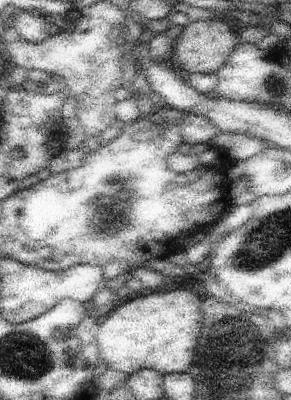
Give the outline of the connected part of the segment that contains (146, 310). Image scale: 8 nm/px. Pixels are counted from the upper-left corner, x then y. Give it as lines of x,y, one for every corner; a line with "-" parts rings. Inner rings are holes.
170,290
118,304
108,318
99,320
96,340
102,361
126,375
143,369
155,369
162,376
188,373
203,326
203,297
188,290

